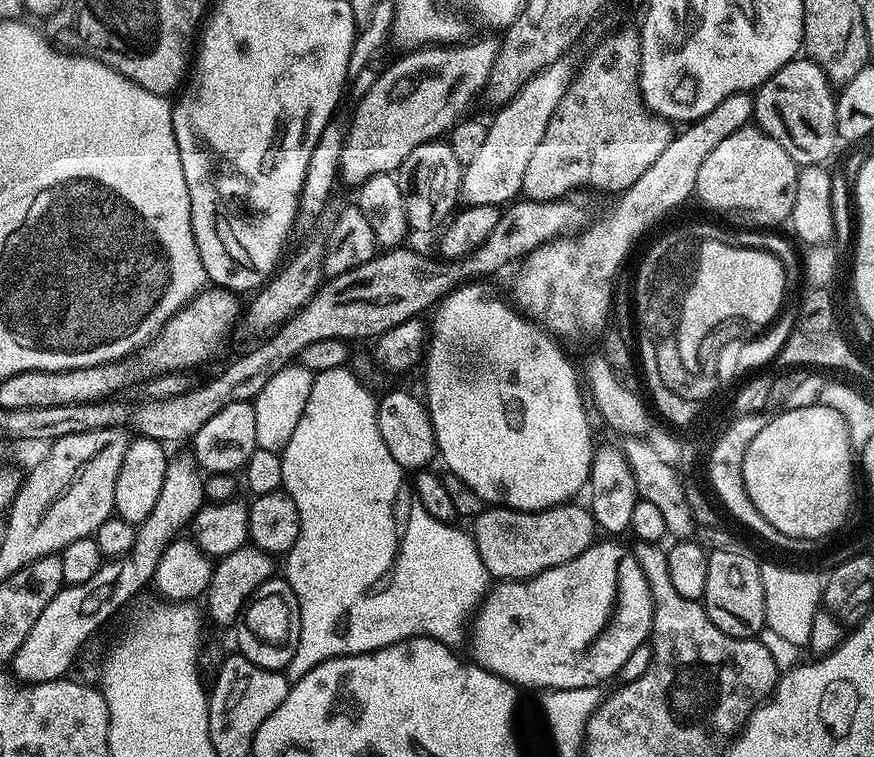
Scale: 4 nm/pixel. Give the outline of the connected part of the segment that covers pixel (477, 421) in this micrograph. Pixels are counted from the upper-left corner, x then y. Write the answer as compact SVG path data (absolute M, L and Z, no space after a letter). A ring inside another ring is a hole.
M472 282L467 286L457 288L455 292L451 292L440 301L434 312L436 322L434 326L432 325L430 343L426 348L428 369L425 370L424 376L428 379L426 403L434 426L439 459L441 461L444 459L443 467L458 478L462 478L462 482L466 482L466 486L470 486L474 494L483 498L485 505L517 508L523 512L537 512L543 508L553 508L556 504L569 503L576 498L579 492L581 495L582 489L588 483L594 451L592 428L588 425L589 409L586 407L585 397L584 400L580 397L582 384L578 379L577 369L576 372L572 369L571 362L564 357L563 352L554 344L556 342L553 337L539 323L525 318L515 307L512 309L510 305L503 304L502 301L495 300L492 296L487 296L478 285L479 283Z

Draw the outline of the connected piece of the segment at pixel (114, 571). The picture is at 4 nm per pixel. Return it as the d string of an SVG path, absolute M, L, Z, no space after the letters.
M195 455L175 456L169 459L166 466L166 478L162 481L162 490L158 494L158 502L154 502L154 510L136 529L133 546L127 555L109 559L101 563L98 574L81 584L69 584L61 588L54 598L38 614L38 622L30 626L26 634L26 642L18 646L10 661L11 671L15 679L28 684L41 684L58 680L69 675L68 667L76 660L80 647L119 610L128 604L150 581L158 570L158 562L170 546L172 540L181 535L180 532L189 527L196 511L204 507L205 473L196 463Z

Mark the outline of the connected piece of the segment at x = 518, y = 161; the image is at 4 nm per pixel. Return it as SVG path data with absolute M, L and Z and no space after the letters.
M563 59L556 60L549 68L543 68L537 76L530 78L526 86L510 103L503 105L500 112L488 124L486 143L469 164L463 165L460 178L460 195L465 205L507 205L522 193L522 178L526 178L526 166L546 134L546 126L562 94L570 83L570 68Z

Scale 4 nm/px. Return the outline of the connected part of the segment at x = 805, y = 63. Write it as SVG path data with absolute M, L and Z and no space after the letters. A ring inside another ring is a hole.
M797 58L791 60L782 70L778 70L764 84L754 92L754 124L760 128L790 158L797 166L805 164L824 164L827 156L831 154L832 147L838 144L836 135L836 96L834 95L833 85L829 84L828 79L824 76L822 69L807 58Z

